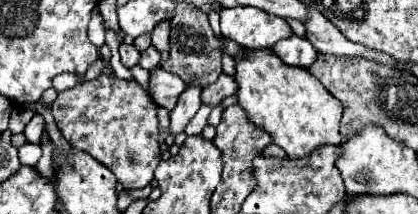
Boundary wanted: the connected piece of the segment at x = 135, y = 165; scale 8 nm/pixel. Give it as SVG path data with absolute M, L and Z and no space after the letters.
M101 75L79 83L73 89L61 91L51 105L63 137L81 151L107 165L125 189L139 189L153 181L153 171L161 161L159 149L159 105L135 81Z

